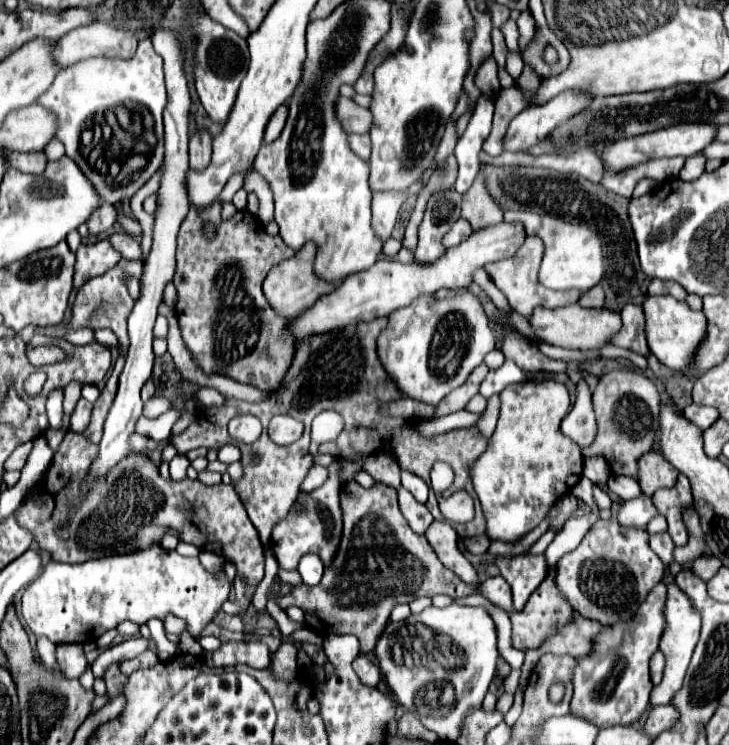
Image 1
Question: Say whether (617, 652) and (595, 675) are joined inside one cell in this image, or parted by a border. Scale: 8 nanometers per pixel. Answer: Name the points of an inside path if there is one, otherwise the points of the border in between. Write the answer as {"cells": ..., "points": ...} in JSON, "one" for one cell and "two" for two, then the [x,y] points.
{"cells":"one","points":[[607,663]]}

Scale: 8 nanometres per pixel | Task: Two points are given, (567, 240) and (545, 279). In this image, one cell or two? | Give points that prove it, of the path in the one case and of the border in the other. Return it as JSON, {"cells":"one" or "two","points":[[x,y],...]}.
{"cells":"one","points":[[552,260]]}

